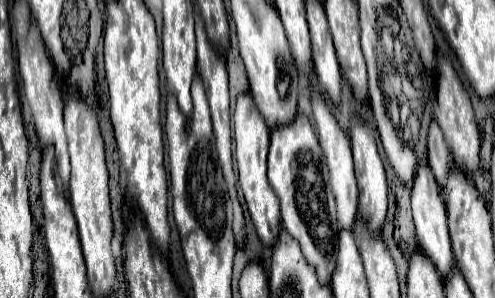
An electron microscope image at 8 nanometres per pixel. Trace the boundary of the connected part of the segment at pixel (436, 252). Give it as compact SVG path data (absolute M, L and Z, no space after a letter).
M421 162L415 172L413 190L411 190L411 206L413 206L413 220L415 220L415 230L417 230L417 244L421 252L431 258L431 262L437 266L441 276L447 276L447 272L453 266L453 250L451 250L451 238L449 238L449 228L447 228L447 210L437 186L437 180L427 162Z

